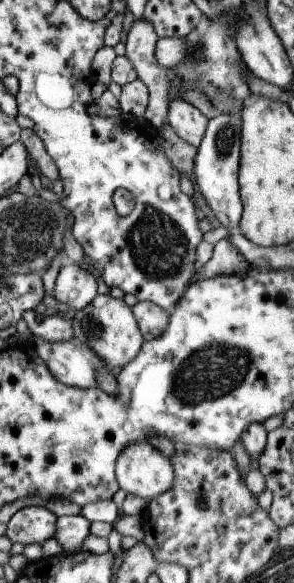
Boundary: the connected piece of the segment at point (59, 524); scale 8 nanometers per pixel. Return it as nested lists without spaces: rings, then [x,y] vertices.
[[[80,514],[57,517],[53,538],[63,554],[69,555],[81,550],[81,544],[89,533],[89,524]]]

